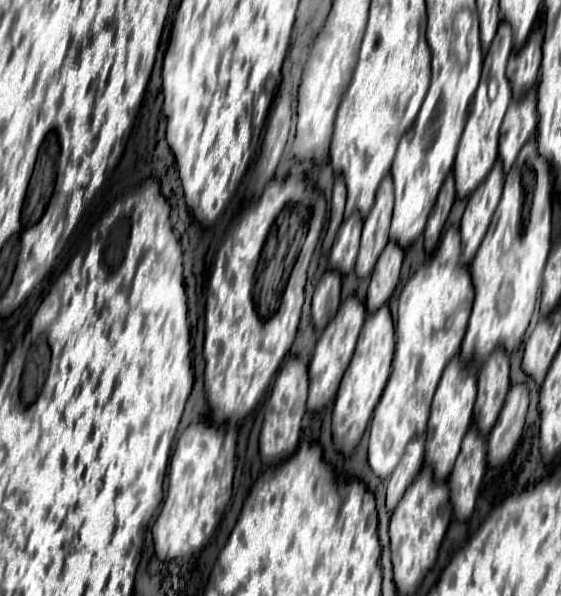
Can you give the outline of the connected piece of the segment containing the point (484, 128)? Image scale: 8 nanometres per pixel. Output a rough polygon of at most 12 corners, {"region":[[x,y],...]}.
{"region":[[508,21],[492,55],[496,95],[476,95],[454,161],[458,197],[468,197],[498,157],[512,99]]}

